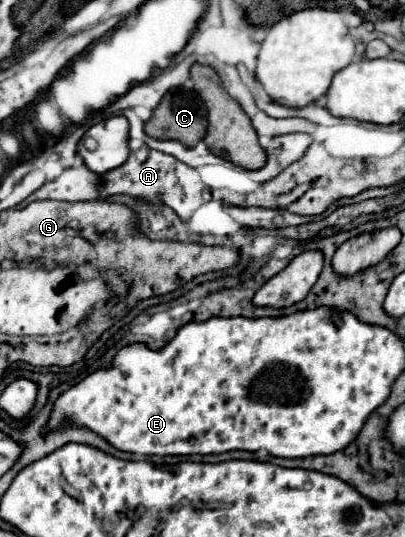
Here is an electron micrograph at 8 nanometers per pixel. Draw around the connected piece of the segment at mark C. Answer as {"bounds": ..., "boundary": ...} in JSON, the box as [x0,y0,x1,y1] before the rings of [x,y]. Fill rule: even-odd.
{"bounds":[145,90,207,146],"boundary":[[[171,90],[163,96],[153,116],[145,122],[145,132],[159,140],[177,140],[195,146],[207,132],[207,110],[193,90]]]}

